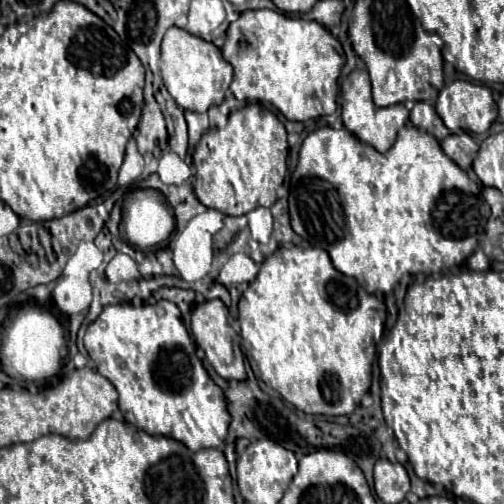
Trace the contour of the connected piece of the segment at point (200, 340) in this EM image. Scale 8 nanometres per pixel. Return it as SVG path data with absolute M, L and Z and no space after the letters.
M215 298L215 300L205 300L201 304L193 304L191 308L191 332L195 336L197 346L201 346L205 350L207 360L211 362L211 366L215 368L215 372L219 376L223 376L225 380L245 380L245 358L241 352L241 344L239 344L239 336L235 334L235 330L229 324L227 318L227 306Z

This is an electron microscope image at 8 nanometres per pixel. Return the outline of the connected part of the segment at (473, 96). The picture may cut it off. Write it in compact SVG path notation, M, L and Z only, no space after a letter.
M455 80L447 84L439 92L435 108L453 134L483 134L497 118L497 104L491 90L469 80Z

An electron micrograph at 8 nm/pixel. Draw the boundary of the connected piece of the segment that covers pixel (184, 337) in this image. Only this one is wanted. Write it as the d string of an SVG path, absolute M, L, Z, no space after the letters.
M173 302L103 306L99 318L85 332L85 350L95 370L117 388L125 424L133 424L151 436L173 438L191 452L223 446L231 422L227 398L195 354L195 344Z

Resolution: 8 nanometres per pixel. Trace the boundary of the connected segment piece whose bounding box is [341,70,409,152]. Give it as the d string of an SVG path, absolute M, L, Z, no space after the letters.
M353 70L341 84L341 108L343 108L343 124L349 132L353 132L361 142L371 144L379 152L387 152L399 128L403 128L409 120L409 110L403 104L393 104L387 108L375 108L371 100L371 82L367 70Z

